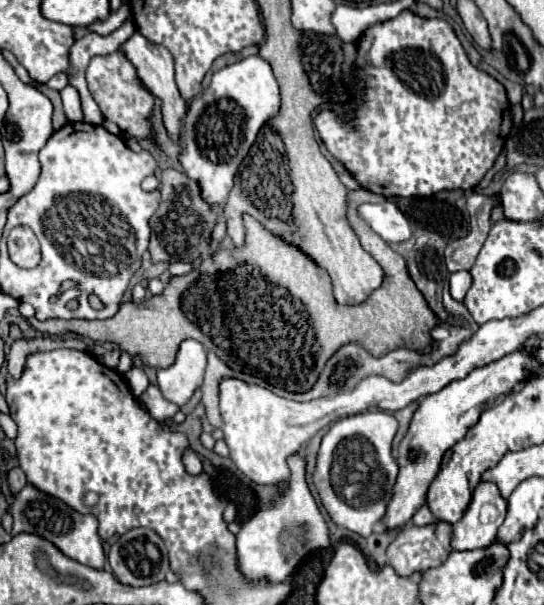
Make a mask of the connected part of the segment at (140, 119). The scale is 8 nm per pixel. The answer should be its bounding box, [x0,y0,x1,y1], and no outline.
[85,52,153,138]

